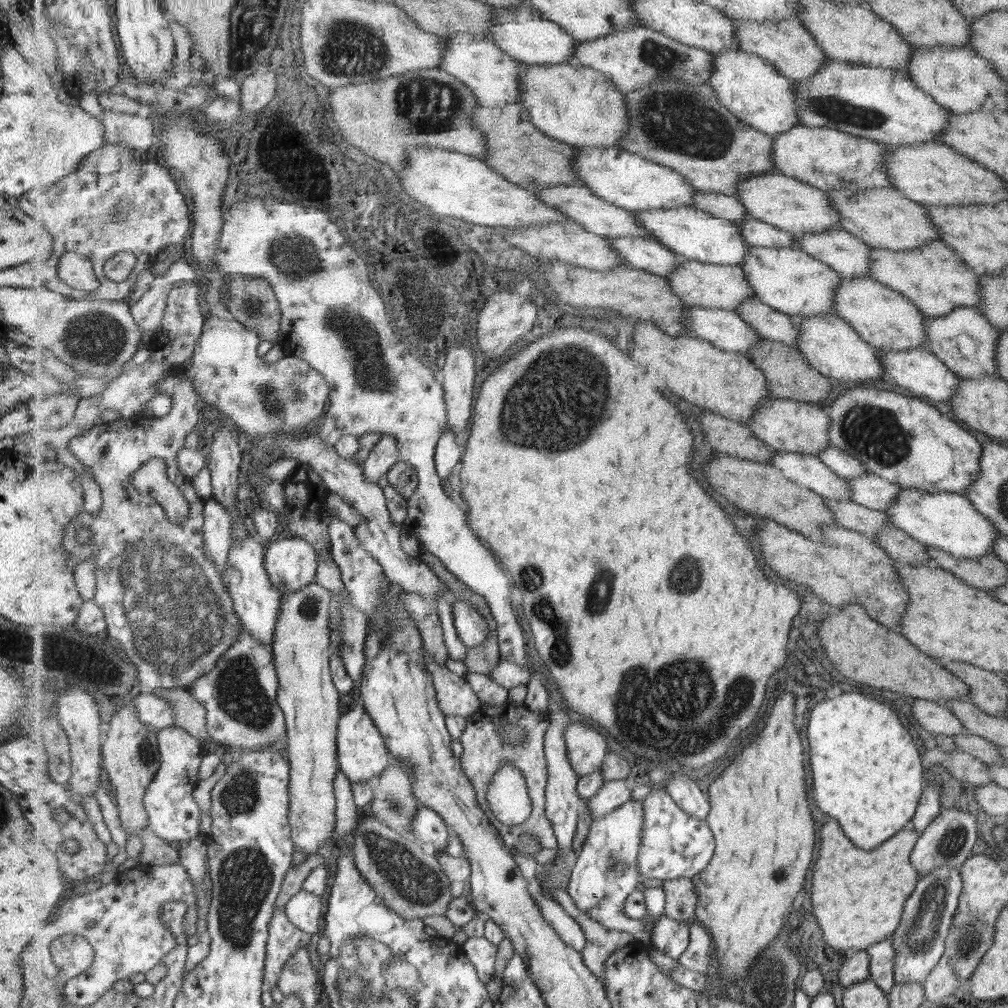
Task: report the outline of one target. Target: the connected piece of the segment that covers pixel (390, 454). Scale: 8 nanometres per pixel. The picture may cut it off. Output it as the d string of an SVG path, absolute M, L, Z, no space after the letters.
M384 433L383 440L377 444L377 448L373 448L373 452L364 462L364 473L368 481L379 482L381 476L388 474L395 464L401 460L404 453L397 448L397 440L393 440L393 436Z

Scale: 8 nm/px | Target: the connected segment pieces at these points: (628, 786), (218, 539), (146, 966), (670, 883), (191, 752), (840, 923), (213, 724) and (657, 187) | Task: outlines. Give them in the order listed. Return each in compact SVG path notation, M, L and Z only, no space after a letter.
M630 777L625 780L605 782L601 790L589 799L594 818L605 816L629 802L635 795L635 787L636 784Z
M213 498L206 501L204 516L206 555L222 573L225 573L232 547L231 518L221 504Z
M182 863L165 864L163 866L141 866L140 868L129 865L119 873L119 876L112 883L90 891L87 894L79 894L67 898L53 923L49 924L47 936L43 940L43 936L35 936L35 940L31 940L27 944L27 952L23 954L23 958L49 958L49 965L52 954L49 944L57 938L63 936L80 935L87 939L95 949L96 957L94 963L83 973L64 985L64 992L71 1004L77 1007L89 1007L96 1004L103 998L103 994L109 993L117 980L127 979L131 974L137 972L145 975L151 969L161 965L164 961L164 956L169 954L178 945L175 935L163 926L161 920L156 919L158 910L161 904L169 901L187 902L191 908L195 906L196 898L193 896L195 890L194 882L192 881L189 872Z
M692 879L667 880L663 887L667 897L665 916L679 922L691 923L696 917L700 901Z
M173 725L169 728L161 729L158 733L158 741L161 753L161 766L157 771L151 786L147 789L144 801L149 815L149 826L167 842L183 842L195 838L199 834L199 824L201 824L200 804L195 800L194 792L200 780L200 766L204 760L205 746L188 730Z
M839 822L825 824L821 832L819 860L815 864L813 876L813 906L815 914L823 926L827 944L835 950L843 951L853 948L867 950L876 942L887 939L898 928L901 914L904 913L904 902L916 888L919 878L917 871L909 864L909 854L916 845L919 832L915 829L900 830L896 836L888 838L875 850L861 850L855 846L839 826Z
M242 629L242 633L241 633L241 634L240 634L240 637L239 637L239 638L236 638L236 641L235 641L235 642L234 642L234 643L233 643L233 646L232 646L232 648L230 648L230 649L229 649L229 650L228 650L228 652L226 652L226 653L225 653L225 654L224 654L224 656L221 656L221 657L220 657L220 661L219 661L219 662L218 662L218 663L217 663L217 666L216 666L216 668L214 668L214 669L213 669L213 670L212 670L212 671L211 671L211 672L208 672L208 673L207 673L207 674L206 674L206 675L205 675L205 676L203 676L203 677L201 677L201 678L200 678L200 679L199 679L199 680L197 680L197 682L194 682L194 684L193 684L193 687L192 687L192 688L191 688L191 689L190 689L190 690L191 690L191 691L192 691L192 695L193 695L193 696L194 696L194 697L195 697L195 698L196 698L196 699L197 699L197 700L198 700L198 701L199 701L199 702L202 702L202 703L203 703L203 704L204 704L204 705L205 705L205 706L206 706L206 707L207 707L207 708L208 708L208 731L209 731L209 734L210 734L210 736L211 736L211 739L214 739L214 740L215 740L215 741L218 741L218 742L219 742L219 743L220 743L220 744L222 744L222 745L228 745L228 746L229 746L229 747L230 747L230 748L231 748L231 749L232 749L232 750L233 750L233 751L234 751L234 752L235 752L235 753L236 753L236 752L243 752L243 751L251 751L251 750L265 750L265 749L266 749L266 748L270 748L270 746L272 746L272 748L274 748L274 749L275 749L275 750L280 750L280 751L281 751L281 752L287 752L287 757L288 757L288 753L289 753L289 752L290 752L290 746L289 746L289 735L288 735L288 724L287 724L287 722L286 722L286 716L285 716L285 710L283 710L283 709L282 709L282 708L281 708L281 707L280 707L280 704L279 704L279 702L278 702L278 692L280 692L280 691L279 691L279 689L281 689L281 677L280 677L280 674L279 674L279 673L278 673L278 672L277 672L277 663L276 663L276 662L277 662L277 659L276 659L276 658L275 658L275 657L274 657L274 645L264 645L264 644L263 644L263 643L261 643L261 642L260 642L260 641L258 641L258 640L257 640L257 639L256 639L256 638L255 638L255 637L254 637L254 636L253 636L253 635L252 635L252 634L251 634L251 633L250 633L250 632L249 632L249 630L247 630L247 629Z
M620 147L578 148L573 168L596 195L630 211L693 206L696 200L697 190L684 174Z

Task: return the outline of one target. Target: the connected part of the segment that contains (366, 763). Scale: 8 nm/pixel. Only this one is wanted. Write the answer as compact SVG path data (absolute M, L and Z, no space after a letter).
M361 701L341 715L337 742L340 768L352 783L368 782L374 784L389 764L391 752L388 744L385 742L380 728Z

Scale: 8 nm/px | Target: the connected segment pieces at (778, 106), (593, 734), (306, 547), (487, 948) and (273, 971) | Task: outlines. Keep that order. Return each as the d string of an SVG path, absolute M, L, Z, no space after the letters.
M741 48L714 54L711 86L719 100L743 122L765 134L783 134L800 125L800 106L794 89L794 80L781 74L767 59Z
M571 722L565 734L568 755L573 768L582 776L601 769L608 756L607 736L587 722Z
M304 538L272 540L265 560L269 576L281 592L298 591L317 580L318 552Z
M486 937L468 938L461 946L472 959L480 979L486 983L495 974L495 960L497 960L497 947Z
M275 909L275 916L269 924L268 956L265 967L265 992L278 987L278 982L286 960L299 949L306 949L311 944L311 934L300 930L289 921L286 909Z

